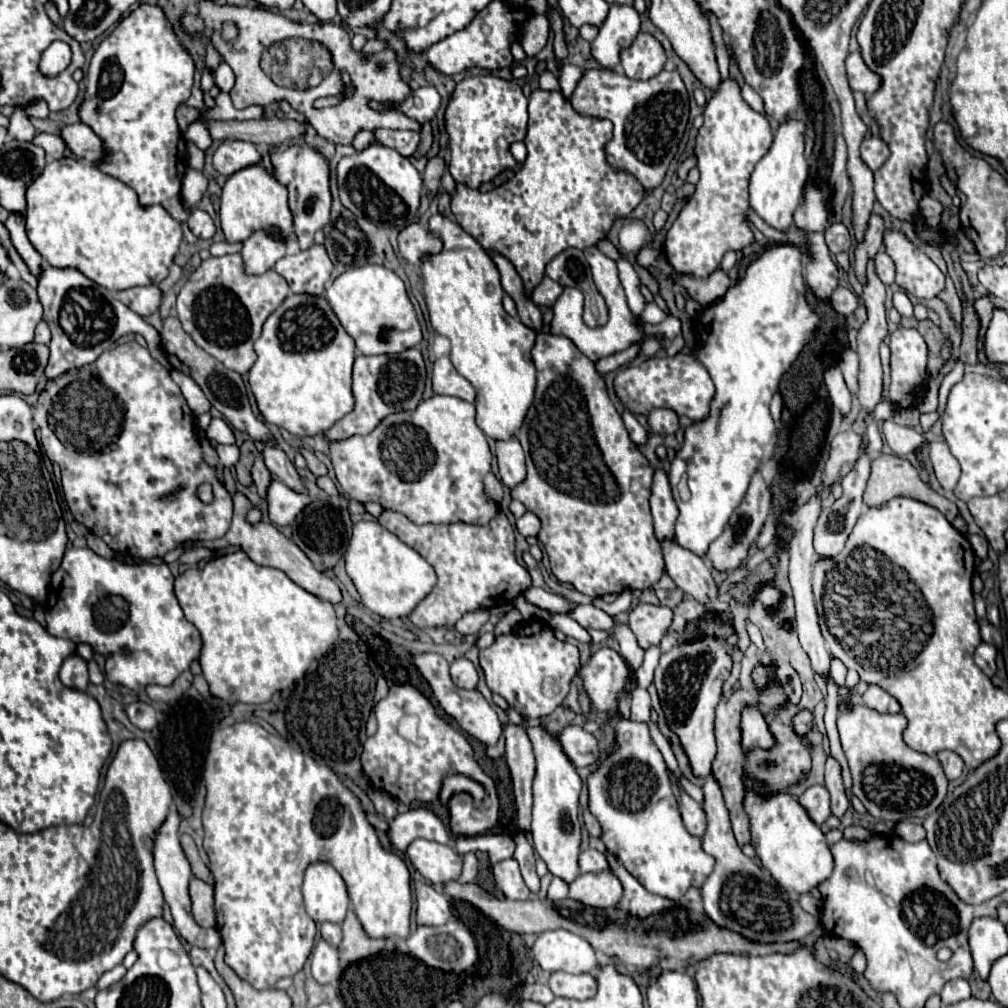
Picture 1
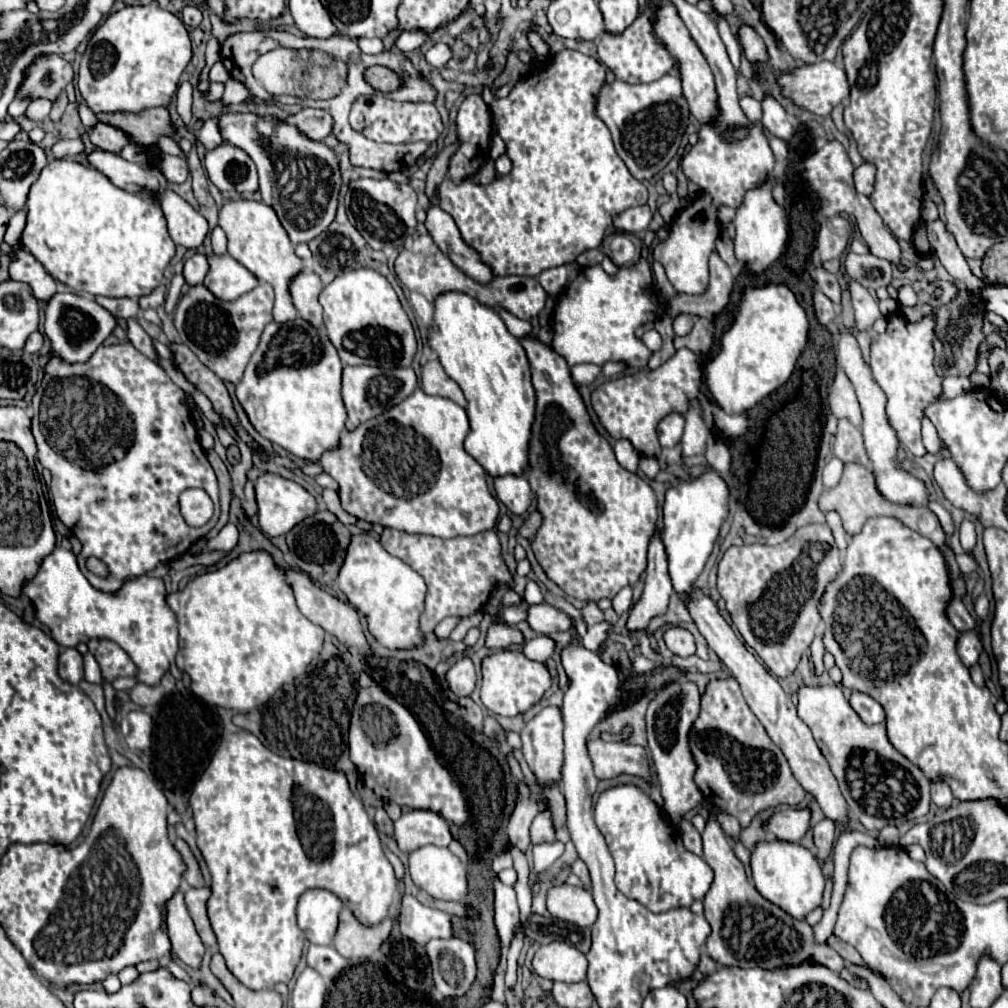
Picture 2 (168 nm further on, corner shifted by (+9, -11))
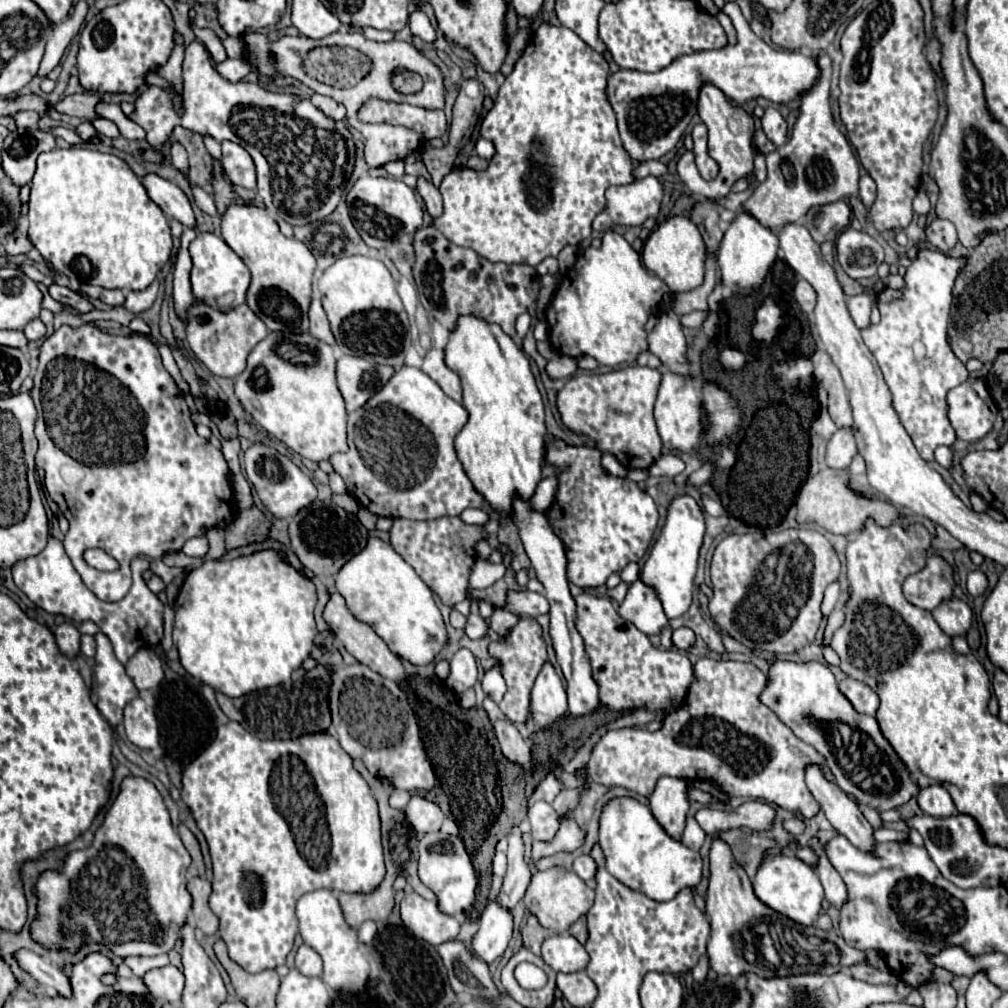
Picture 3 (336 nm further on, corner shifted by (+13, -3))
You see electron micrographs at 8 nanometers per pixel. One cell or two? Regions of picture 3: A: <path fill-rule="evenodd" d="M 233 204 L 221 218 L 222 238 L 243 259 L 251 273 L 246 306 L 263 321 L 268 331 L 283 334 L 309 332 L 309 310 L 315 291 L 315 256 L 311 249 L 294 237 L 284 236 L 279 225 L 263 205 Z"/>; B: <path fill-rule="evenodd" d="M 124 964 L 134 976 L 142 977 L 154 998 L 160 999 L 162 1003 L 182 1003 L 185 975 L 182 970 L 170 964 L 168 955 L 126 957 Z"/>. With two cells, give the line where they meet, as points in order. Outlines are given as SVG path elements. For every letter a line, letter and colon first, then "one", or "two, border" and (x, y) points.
A: one
B: two, border (169, 964), (151, 969), (142, 977)

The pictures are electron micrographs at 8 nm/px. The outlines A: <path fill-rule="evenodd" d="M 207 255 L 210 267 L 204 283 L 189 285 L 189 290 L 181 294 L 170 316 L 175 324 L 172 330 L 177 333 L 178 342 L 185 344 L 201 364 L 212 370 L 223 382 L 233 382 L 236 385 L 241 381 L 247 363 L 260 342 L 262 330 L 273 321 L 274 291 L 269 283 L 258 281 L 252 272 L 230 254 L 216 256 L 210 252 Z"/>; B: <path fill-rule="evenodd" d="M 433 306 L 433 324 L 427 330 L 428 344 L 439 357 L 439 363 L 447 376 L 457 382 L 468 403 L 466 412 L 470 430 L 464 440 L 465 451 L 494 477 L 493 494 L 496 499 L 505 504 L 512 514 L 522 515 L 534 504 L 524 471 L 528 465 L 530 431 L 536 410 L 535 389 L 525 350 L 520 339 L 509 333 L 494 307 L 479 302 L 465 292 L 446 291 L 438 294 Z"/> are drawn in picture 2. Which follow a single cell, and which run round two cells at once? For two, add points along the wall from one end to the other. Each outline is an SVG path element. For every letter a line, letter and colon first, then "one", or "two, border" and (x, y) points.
A: two, border (258, 281), (253, 289), (232, 300), (218, 297), (204, 282)
B: two, border (523, 473), (505, 473), (493, 476)

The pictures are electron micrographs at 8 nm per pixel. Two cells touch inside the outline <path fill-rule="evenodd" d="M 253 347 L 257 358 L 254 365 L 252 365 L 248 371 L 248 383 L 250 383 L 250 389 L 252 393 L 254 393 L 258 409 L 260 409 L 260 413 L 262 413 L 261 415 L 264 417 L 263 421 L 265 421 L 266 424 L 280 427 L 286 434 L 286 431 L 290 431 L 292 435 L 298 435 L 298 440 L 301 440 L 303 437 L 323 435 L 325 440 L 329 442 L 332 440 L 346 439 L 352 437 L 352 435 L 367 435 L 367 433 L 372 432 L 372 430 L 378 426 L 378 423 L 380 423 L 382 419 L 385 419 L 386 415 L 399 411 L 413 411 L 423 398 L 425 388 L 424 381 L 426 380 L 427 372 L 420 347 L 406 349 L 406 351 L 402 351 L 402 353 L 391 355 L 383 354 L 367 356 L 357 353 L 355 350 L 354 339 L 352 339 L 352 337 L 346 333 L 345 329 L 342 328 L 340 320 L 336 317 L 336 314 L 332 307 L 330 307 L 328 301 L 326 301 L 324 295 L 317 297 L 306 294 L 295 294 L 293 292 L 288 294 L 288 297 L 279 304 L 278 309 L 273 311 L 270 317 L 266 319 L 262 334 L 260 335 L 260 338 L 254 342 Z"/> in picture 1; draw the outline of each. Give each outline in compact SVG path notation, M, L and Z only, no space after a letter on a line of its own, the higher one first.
M291 292L264 323L260 338L254 342L257 358L248 371L248 383L266 424L276 425L287 434L303 437L323 435L354 409L351 389L353 363L357 352L354 339L342 328L325 296L317 297Z
M420 347L391 355L367 356L357 354L353 363L352 386L354 409L324 433L327 442L346 439L352 435L367 435L386 415L399 411L413 411L423 398L427 372Z

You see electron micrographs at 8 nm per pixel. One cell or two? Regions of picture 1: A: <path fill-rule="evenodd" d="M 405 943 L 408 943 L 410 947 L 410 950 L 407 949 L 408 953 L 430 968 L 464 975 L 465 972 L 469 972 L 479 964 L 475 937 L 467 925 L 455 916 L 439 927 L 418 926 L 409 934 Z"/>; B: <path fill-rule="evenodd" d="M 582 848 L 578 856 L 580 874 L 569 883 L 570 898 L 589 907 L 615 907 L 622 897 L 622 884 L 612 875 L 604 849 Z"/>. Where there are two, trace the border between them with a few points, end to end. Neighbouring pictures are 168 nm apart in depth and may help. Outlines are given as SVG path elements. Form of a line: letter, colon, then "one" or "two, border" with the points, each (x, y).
A: one
B: two, border (607, 868), (597, 872), (584, 872), (580, 874)

